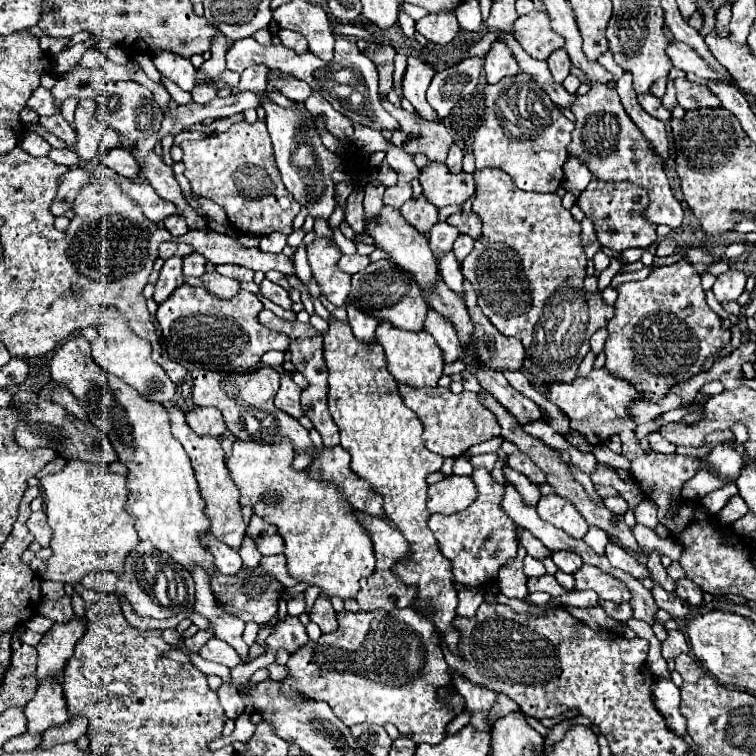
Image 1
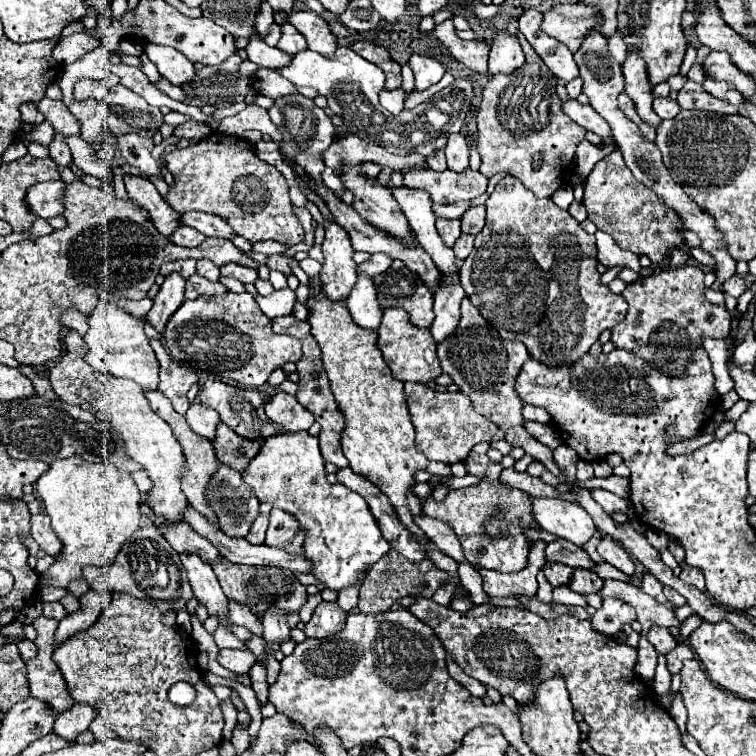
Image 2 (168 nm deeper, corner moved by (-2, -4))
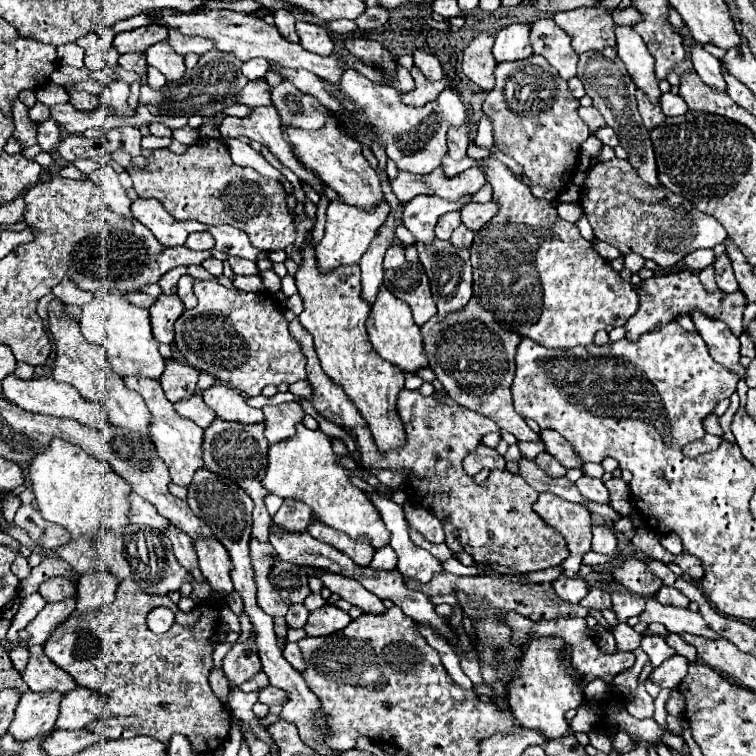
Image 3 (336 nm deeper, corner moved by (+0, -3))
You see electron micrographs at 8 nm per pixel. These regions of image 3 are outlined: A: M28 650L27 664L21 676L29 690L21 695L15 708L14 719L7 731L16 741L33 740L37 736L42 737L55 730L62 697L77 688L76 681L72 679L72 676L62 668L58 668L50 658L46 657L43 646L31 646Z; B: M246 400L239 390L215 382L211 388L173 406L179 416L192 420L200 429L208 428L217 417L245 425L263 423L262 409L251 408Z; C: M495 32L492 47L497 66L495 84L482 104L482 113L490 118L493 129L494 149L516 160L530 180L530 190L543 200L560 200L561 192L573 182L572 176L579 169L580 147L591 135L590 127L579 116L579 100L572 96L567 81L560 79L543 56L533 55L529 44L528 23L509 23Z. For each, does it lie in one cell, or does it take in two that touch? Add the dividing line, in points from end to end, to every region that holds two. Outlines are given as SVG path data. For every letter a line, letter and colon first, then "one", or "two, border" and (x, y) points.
A: two, border (29, 690), (35, 692), (52, 690), (59, 692), (63, 696)
B: two, border (201, 393), (203, 401), (216, 417)
C: two, border (532, 55), (514, 59), (497, 63)

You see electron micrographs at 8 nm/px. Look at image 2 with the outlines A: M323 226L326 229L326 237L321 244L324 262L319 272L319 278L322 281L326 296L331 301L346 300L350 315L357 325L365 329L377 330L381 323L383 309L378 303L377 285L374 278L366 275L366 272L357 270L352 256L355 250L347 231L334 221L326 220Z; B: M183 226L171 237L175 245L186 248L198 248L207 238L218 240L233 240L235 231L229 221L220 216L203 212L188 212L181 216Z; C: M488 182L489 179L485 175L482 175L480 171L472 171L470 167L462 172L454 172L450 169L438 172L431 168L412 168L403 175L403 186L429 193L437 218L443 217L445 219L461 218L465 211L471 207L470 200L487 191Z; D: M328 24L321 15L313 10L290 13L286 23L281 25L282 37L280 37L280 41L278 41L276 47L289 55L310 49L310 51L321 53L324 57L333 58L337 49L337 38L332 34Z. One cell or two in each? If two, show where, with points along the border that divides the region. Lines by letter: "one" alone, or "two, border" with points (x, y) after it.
A: two, border (358, 271), (356, 273), (357, 278), (346, 299)
B: two, border (183, 226), (193, 227), (207, 237)
C: two, border (469, 202), (462, 200), (433, 204)
D: two, border (287, 21), (304, 38), (307, 48)

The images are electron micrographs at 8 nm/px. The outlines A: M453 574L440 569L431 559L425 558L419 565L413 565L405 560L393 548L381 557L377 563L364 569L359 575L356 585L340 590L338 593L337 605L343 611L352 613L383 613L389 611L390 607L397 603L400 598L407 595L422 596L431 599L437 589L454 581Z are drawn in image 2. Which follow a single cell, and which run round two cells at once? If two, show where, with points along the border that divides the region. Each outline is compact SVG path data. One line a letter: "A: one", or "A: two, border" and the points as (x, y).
A: two, border (369, 568), (359, 586), (356, 610)

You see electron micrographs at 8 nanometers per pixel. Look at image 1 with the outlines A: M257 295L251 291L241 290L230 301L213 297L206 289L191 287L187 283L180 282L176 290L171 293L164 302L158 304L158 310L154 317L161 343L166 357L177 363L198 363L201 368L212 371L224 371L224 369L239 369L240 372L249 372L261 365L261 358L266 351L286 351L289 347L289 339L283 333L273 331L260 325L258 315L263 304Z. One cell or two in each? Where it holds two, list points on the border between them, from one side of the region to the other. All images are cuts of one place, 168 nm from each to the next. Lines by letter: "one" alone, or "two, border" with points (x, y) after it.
A: one

